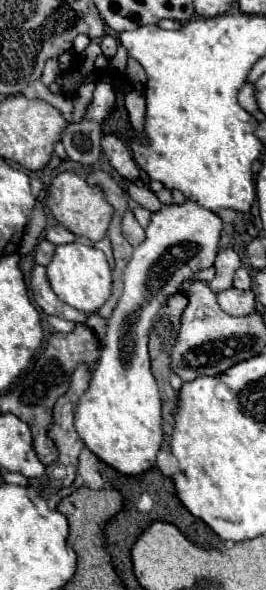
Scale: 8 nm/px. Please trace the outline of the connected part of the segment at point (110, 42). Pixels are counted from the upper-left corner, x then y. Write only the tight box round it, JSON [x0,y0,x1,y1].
[100,36,118,60]

